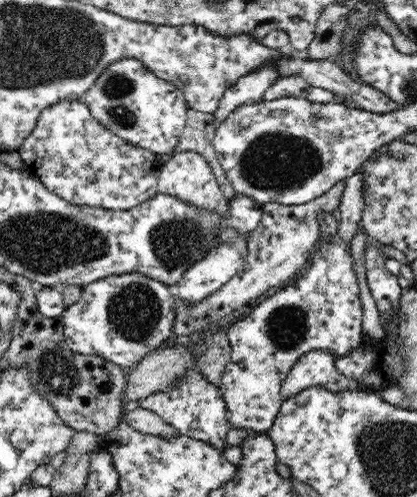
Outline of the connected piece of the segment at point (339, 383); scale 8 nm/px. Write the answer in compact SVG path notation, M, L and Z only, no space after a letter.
M321 349L308 351L290 369L281 385L282 399L290 399L308 387L321 385L332 393L350 389L351 380L338 371L335 356Z

